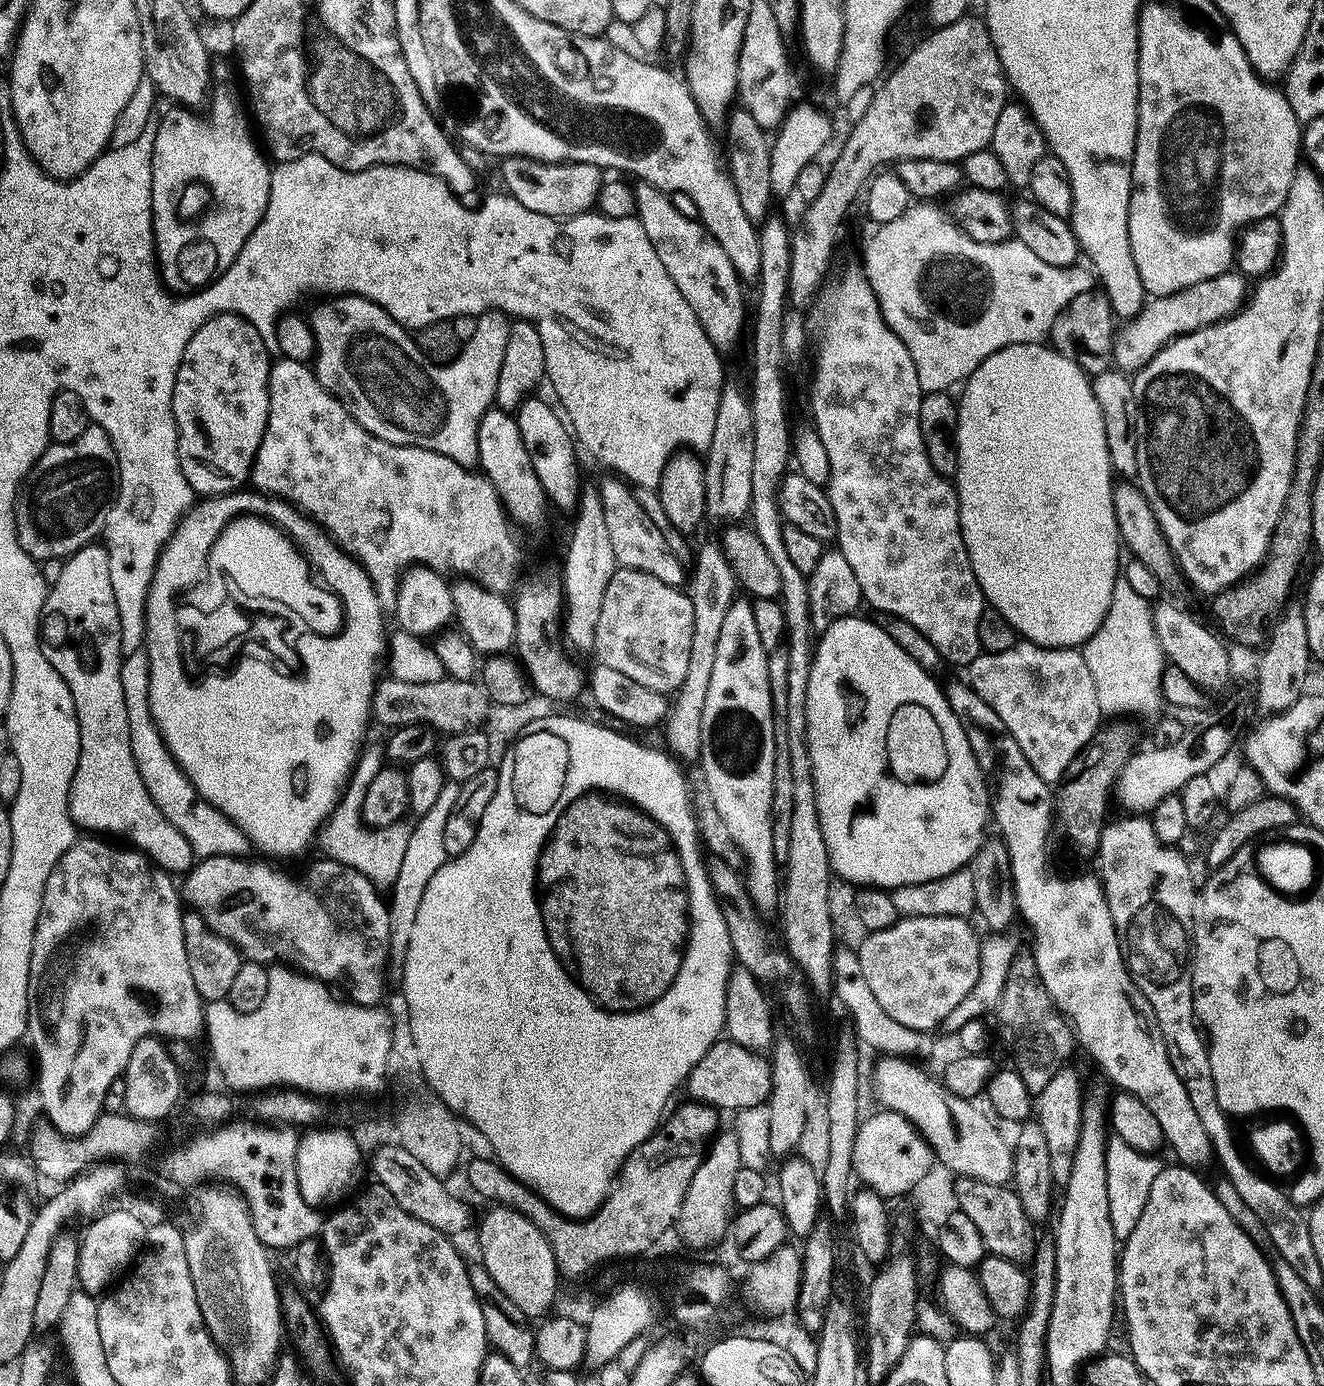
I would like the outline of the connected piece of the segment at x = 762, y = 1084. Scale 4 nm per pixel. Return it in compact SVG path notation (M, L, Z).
M721 1038L716 1045L694 1066L688 1075L687 1099L697 1104L735 1114L751 1108L762 1108L769 1103L772 1095L772 1065L761 1053L746 1050L727 1038Z

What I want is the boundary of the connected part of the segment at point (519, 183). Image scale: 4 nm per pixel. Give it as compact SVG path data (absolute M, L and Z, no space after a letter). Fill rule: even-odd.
M513 156L505 159L504 184L507 195L513 196L526 210L534 210L534 214L546 214L546 218L555 220L568 220L571 216L589 215L597 207L600 191L606 183L605 169L590 166L586 162L577 164L543 164L541 160L528 160L524 156Z

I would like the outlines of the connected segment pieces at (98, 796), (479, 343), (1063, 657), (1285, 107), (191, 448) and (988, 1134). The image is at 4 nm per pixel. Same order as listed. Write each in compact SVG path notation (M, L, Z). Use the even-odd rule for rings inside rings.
M103 543L89 544L63 561L61 568L64 569L51 585L44 607L40 642L50 666L54 666L54 670L62 674L62 682L70 686L74 709L77 710L78 730L81 731L81 761L70 790L72 820L77 829L88 831L85 833L127 842L133 849L143 852L157 868L169 874L187 874L197 863L196 851L190 842L186 842L186 834L182 834L182 830L178 830L178 826L174 826L174 822L158 810L154 798L150 798L150 790L146 790L146 782L142 782L138 762L134 762L134 750L130 747L130 705L128 692L124 689L126 657L122 650L122 618L118 618L118 602L110 579L110 554Z
M337 296L328 298L325 304L320 304L312 312L310 317L311 330L316 335L316 356L314 359L314 371L320 380L321 386L327 392L335 394L339 399L343 400L348 411L352 413L355 420L363 426L370 434L374 434L378 438L382 438L382 442L390 442L398 446L406 446L407 448L421 448L422 450L430 450L442 454L446 458L450 458L454 462L458 462L458 466L463 468L475 469L480 462L478 454L478 430L480 429L480 420L487 412L493 411L496 403L496 395L498 394L498 380L502 373L502 364L505 361L506 350L510 343L511 330L514 327L513 321L508 313L499 310L484 313L478 322L478 330L474 333L474 338L470 338L465 343L463 350L460 352L459 358L453 364L435 365L422 354L422 350L418 350L413 333L407 328L403 328L394 318L390 318L390 314L386 310L382 310L380 304L370 302L361 296Z
M1019 642L1006 653L980 655L975 662L967 665L966 672L968 672L968 676L966 676L968 685L978 694L978 698L982 698L982 702L986 702L990 706L990 710L994 710L994 714L998 714L998 718L1002 718L1002 722L1006 722L1006 730L1010 730L1010 734L1014 734L1014 742L1018 742L1018 746L1022 746L1022 754L1026 754L1026 758L1030 758L1030 766L1034 766L1034 770L1038 770L1038 778L1042 778L1047 784L1059 785L1067 776L1072 763L1091 746L1096 735L1100 733L1102 713L1098 702L1098 690L1094 687L1094 677L1090 675L1090 666L1086 666L1083 651L1070 648L1040 648L1037 644Z
M1145 3L1140 10L1140 113L1136 135L1136 159L1133 162L1132 201L1129 210L1130 246L1134 262L1138 262L1138 274L1142 274L1142 286L1149 297L1176 295L1190 287L1199 287L1206 279L1218 278L1233 271L1238 260L1238 237L1260 220L1270 220L1281 215L1296 172L1302 167L1304 133L1302 122L1292 109L1292 101L1284 97L1279 87L1269 86L1254 70L1246 50L1238 38L1225 34L1221 40L1211 40L1200 28L1195 28L1182 13L1168 4Z
M225 314L206 322L206 326L190 338L190 346L186 346L174 386L173 412L182 474L186 474L186 482L190 482L197 497L228 496L231 492L241 491L251 481L252 468L270 422L270 374L274 356L268 353L268 344L257 325Z
M883 1057L876 1068L876 1096L885 1111L900 1113L915 1125L927 1138L933 1155L938 1156L941 1164L948 1168L955 1177L974 1181L984 1181L988 1185L1007 1187L1014 1179L1015 1149L1011 1143L1002 1138L993 1120L987 1119L980 1113L978 1106L969 1100L951 1097L948 1089L928 1076L917 1063L903 1057Z

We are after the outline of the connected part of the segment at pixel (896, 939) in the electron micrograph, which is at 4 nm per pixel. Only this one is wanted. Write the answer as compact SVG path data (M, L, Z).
M961 916L905 917L890 930L869 933L864 938L856 966L862 969L871 991L892 1020L912 1030L933 1033L936 1029L939 1031L948 1016L970 996L979 982L983 945L970 923L969 919Z

